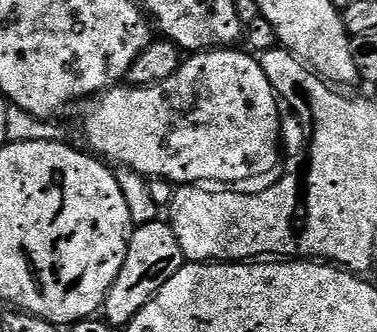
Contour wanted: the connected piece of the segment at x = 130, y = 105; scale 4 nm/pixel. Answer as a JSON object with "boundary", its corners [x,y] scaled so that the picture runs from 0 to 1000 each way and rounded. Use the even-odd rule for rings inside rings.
{"boundary":[[[613,139],[520,157],[496,166],[456,226],[408,253],[284,265],[265,295],[241,310],[252,313],[241,319],[239,340],[218,373],[228,422],[239,431],[236,455],[268,464],[313,506],[347,506],[374,530],[411,545],[454,542],[462,560],[533,557],[538,548],[568,560],[631,560],[610,554],[711,527],[743,494],[743,304],[727,262],[711,247],[711,223],[700,223],[682,178],[660,154],[629,157],[631,151]]]}

